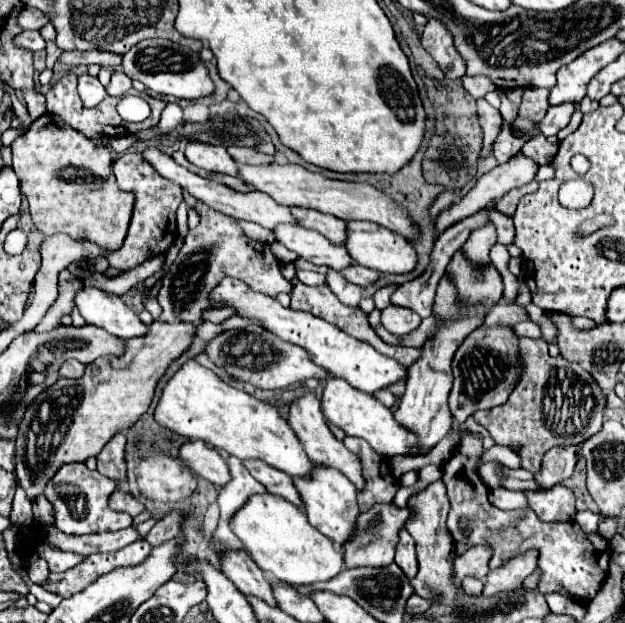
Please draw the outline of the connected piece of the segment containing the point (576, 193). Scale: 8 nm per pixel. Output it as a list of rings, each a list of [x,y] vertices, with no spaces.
[[[577,178],[577,180],[565,180],[559,188],[559,202],[567,208],[583,208],[589,206],[593,198],[591,182]]]

